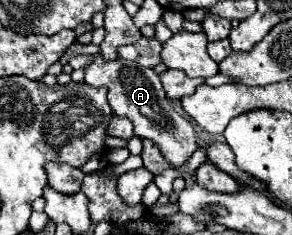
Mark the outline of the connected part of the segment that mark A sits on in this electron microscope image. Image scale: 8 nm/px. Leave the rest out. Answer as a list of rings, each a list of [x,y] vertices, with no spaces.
[[[101,53],[93,55],[93,61],[83,67],[85,71],[85,83],[93,87],[107,87],[109,89],[109,105],[115,115],[129,117],[135,125],[135,135],[143,139],[151,139],[159,145],[161,153],[167,161],[171,161],[173,167],[183,165],[191,153],[197,149],[197,137],[193,131],[193,125],[183,119],[171,105],[171,101],[165,97],[165,91],[161,87],[159,75],[153,69],[135,65],[135,61],[105,61]]]

